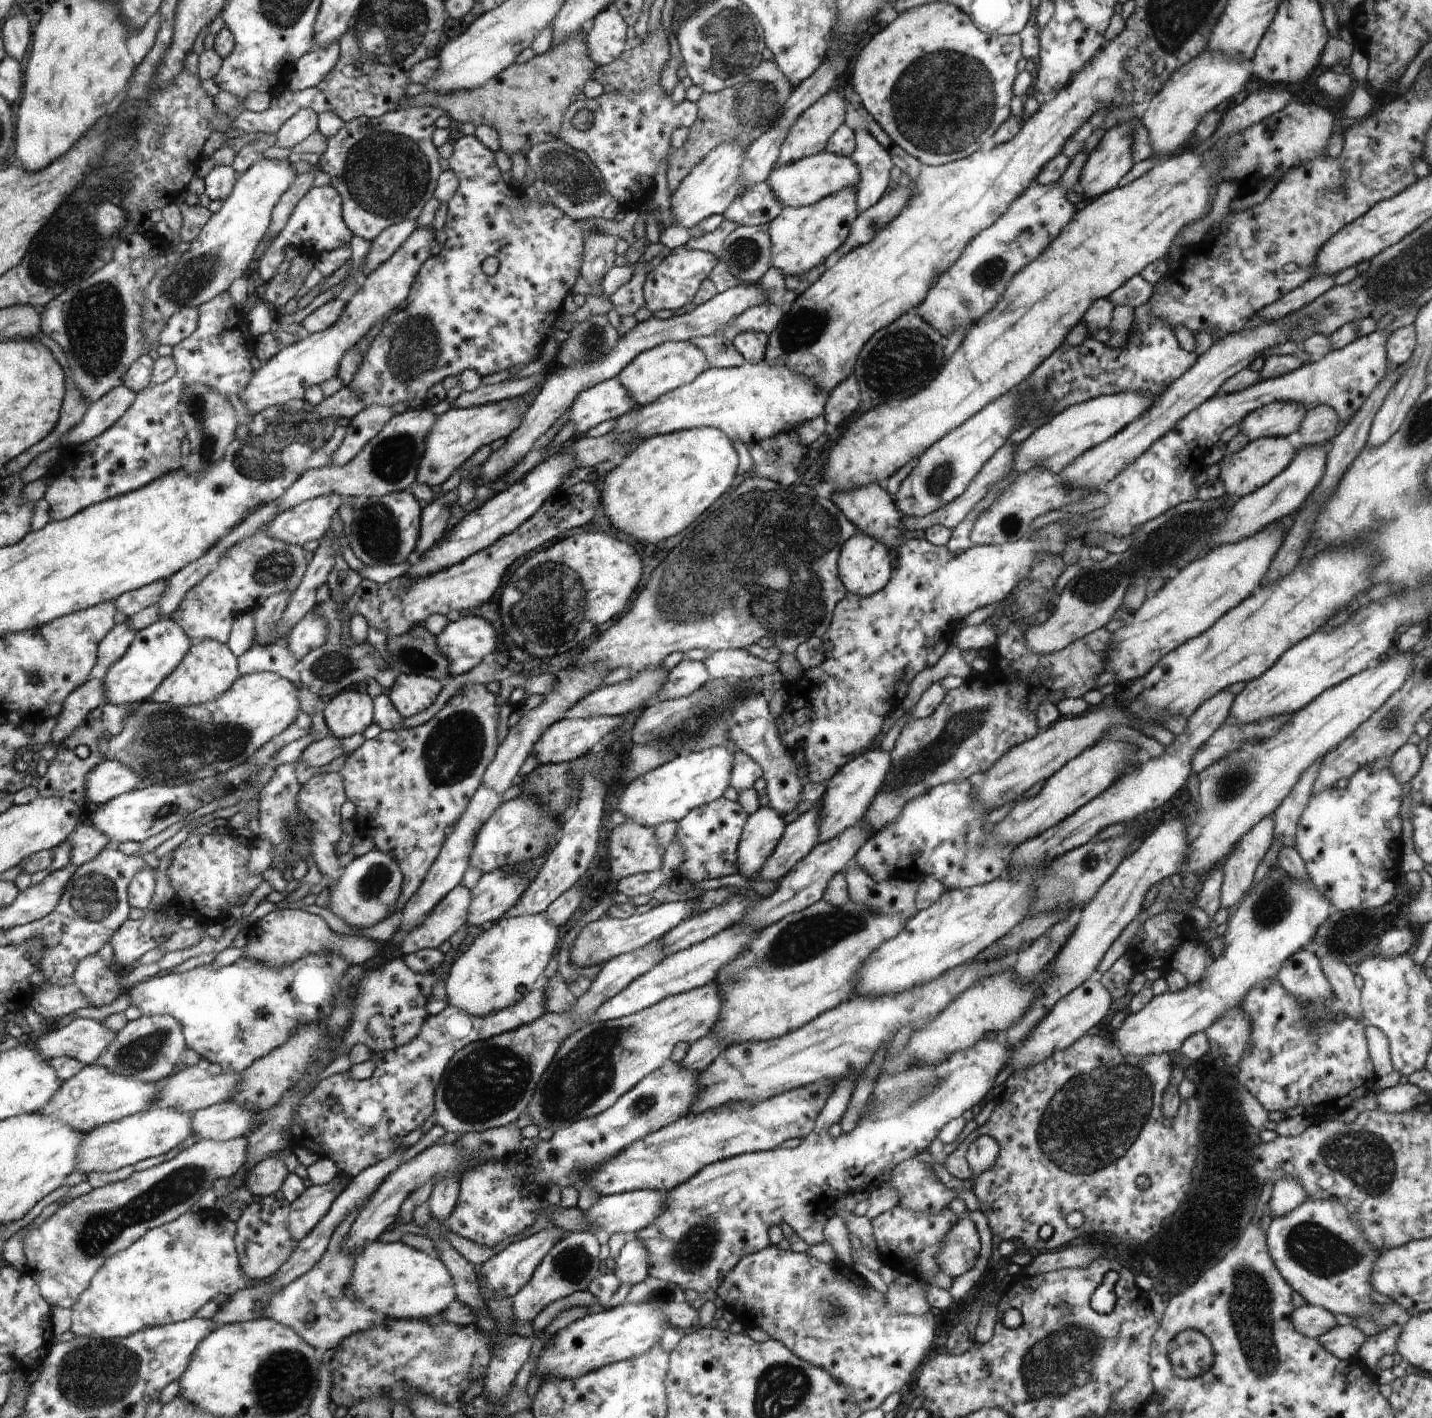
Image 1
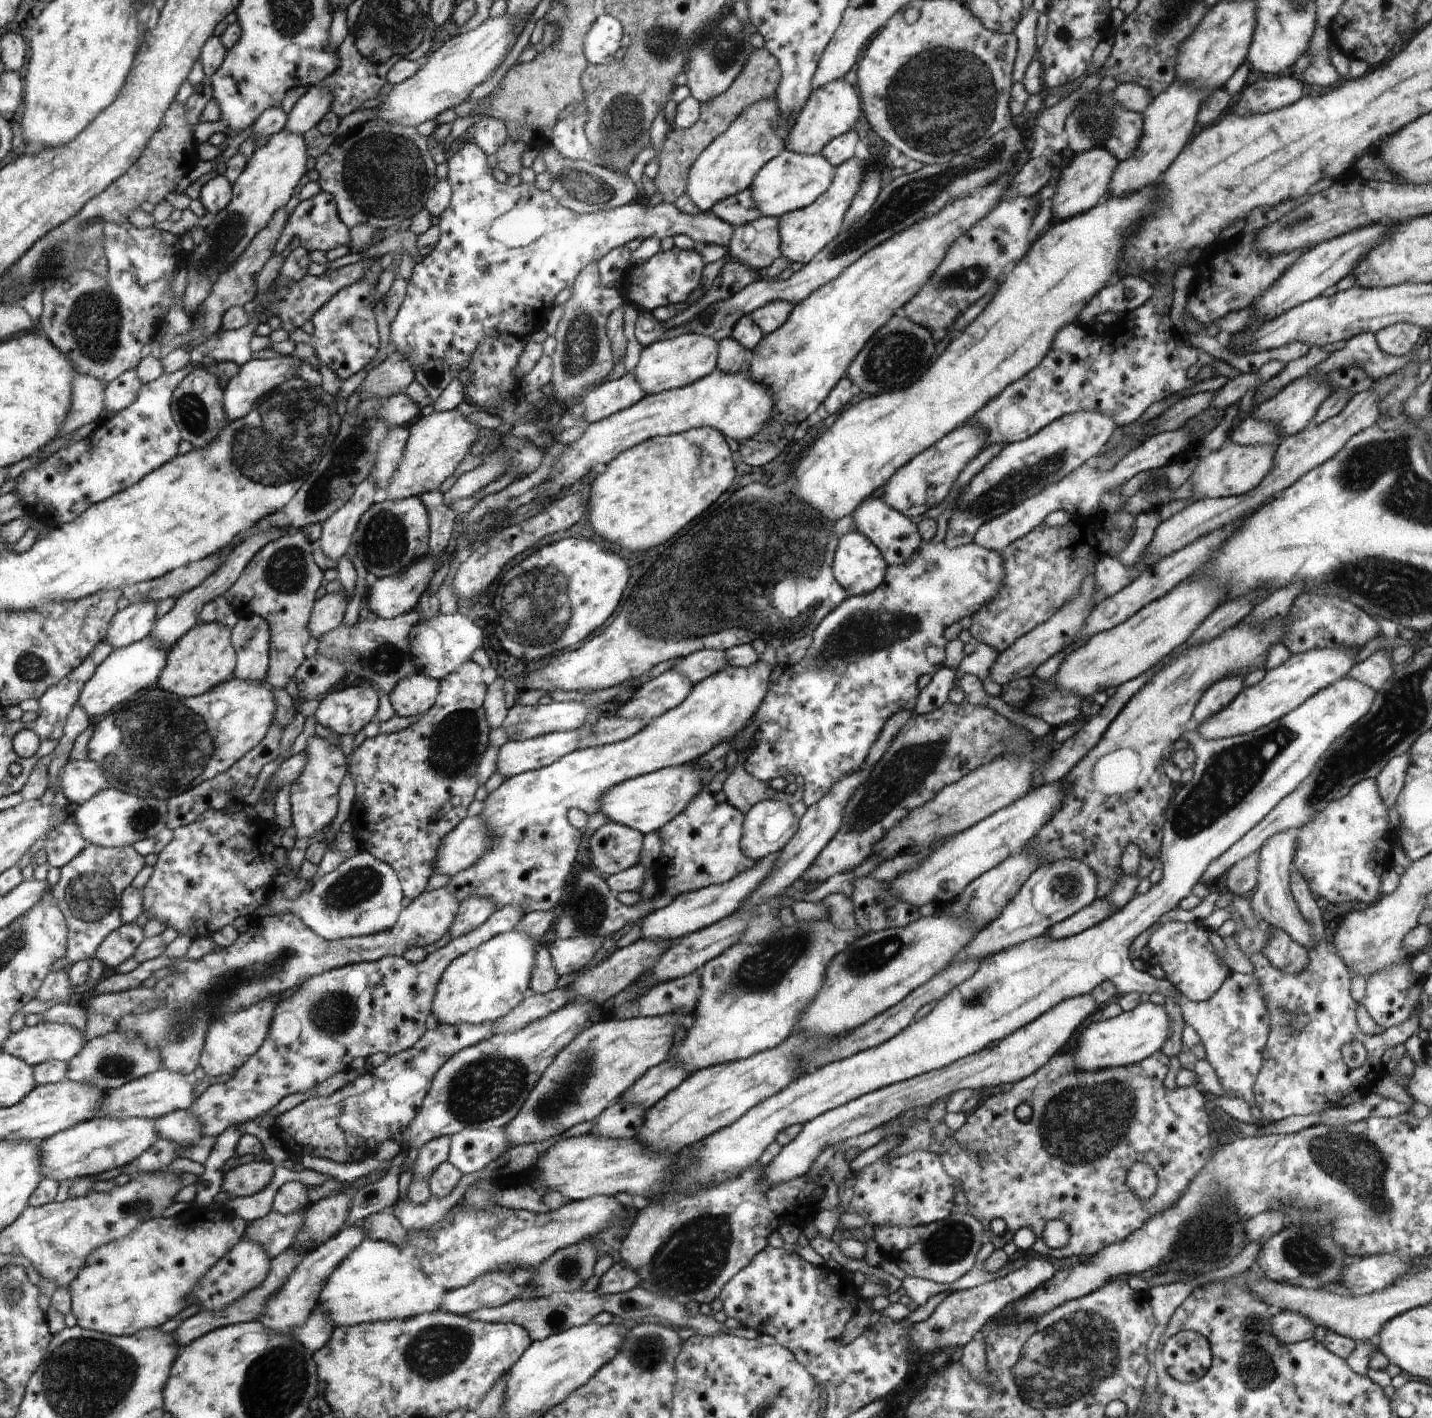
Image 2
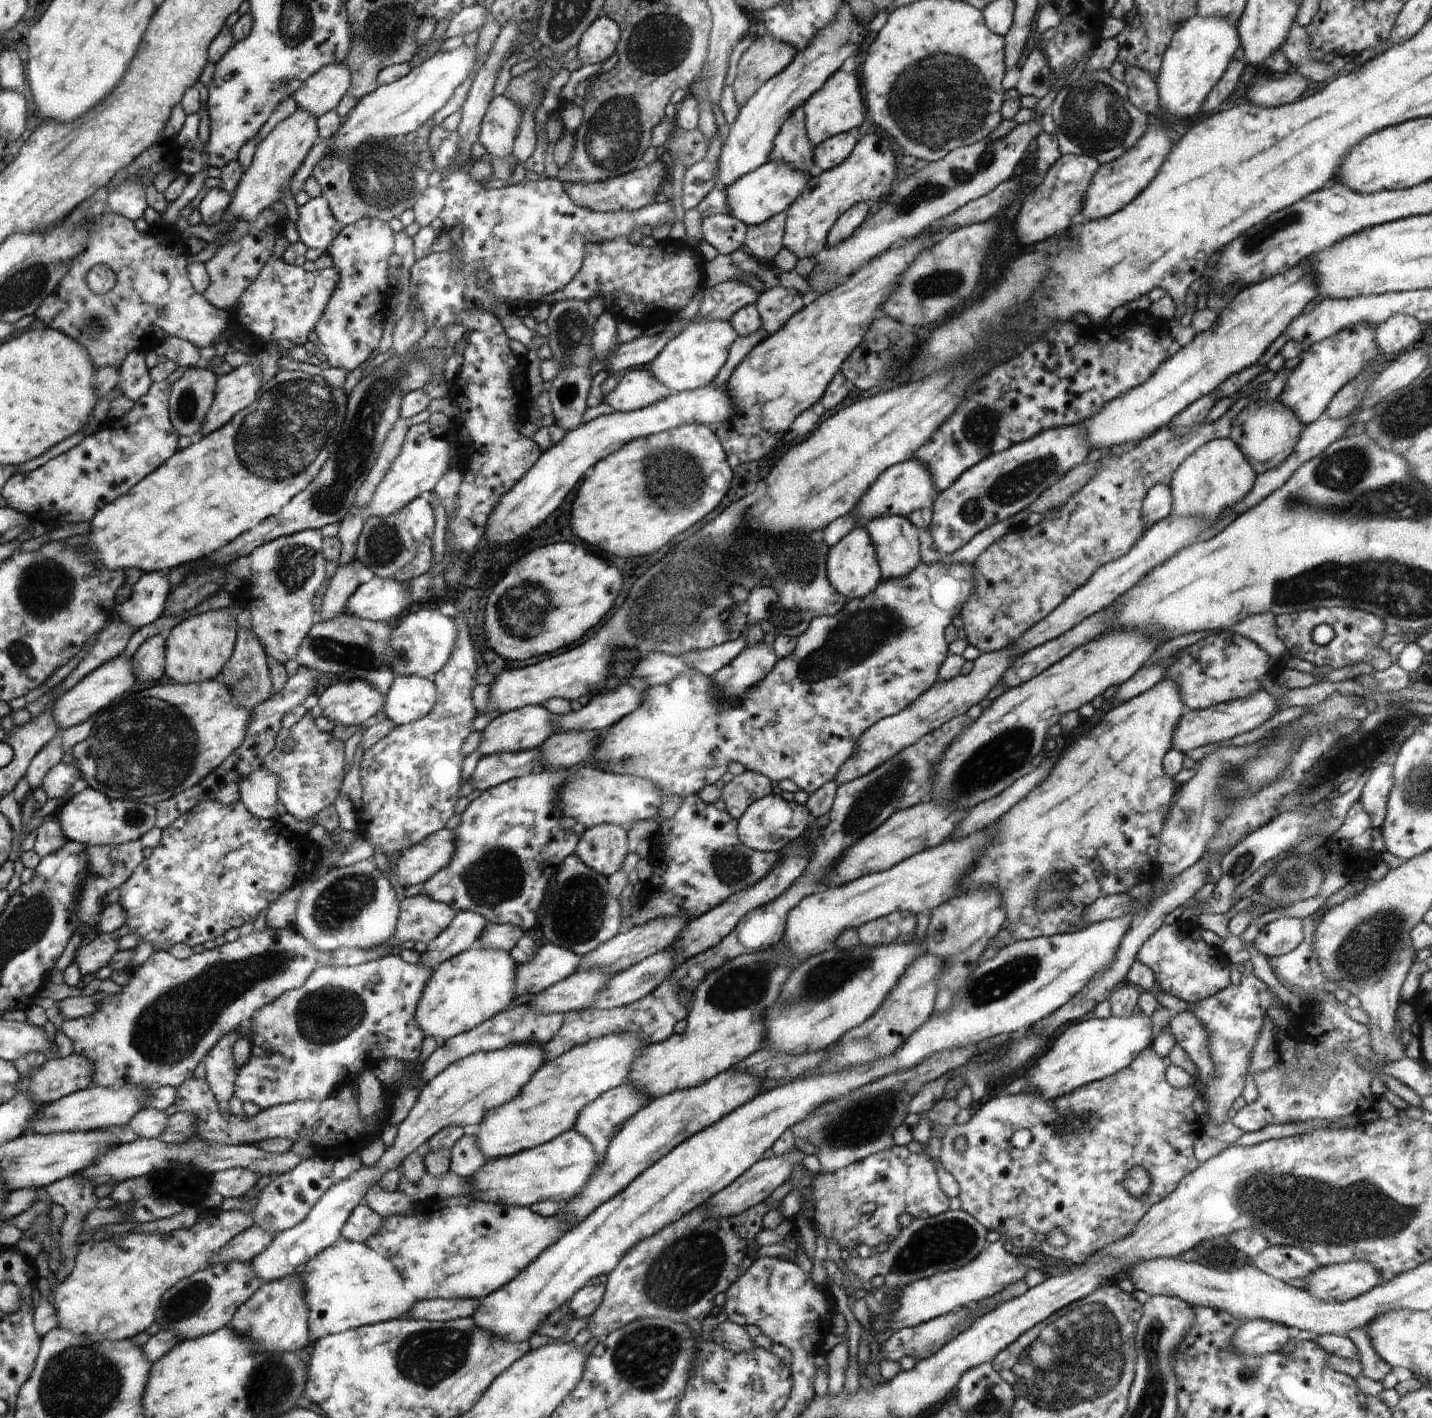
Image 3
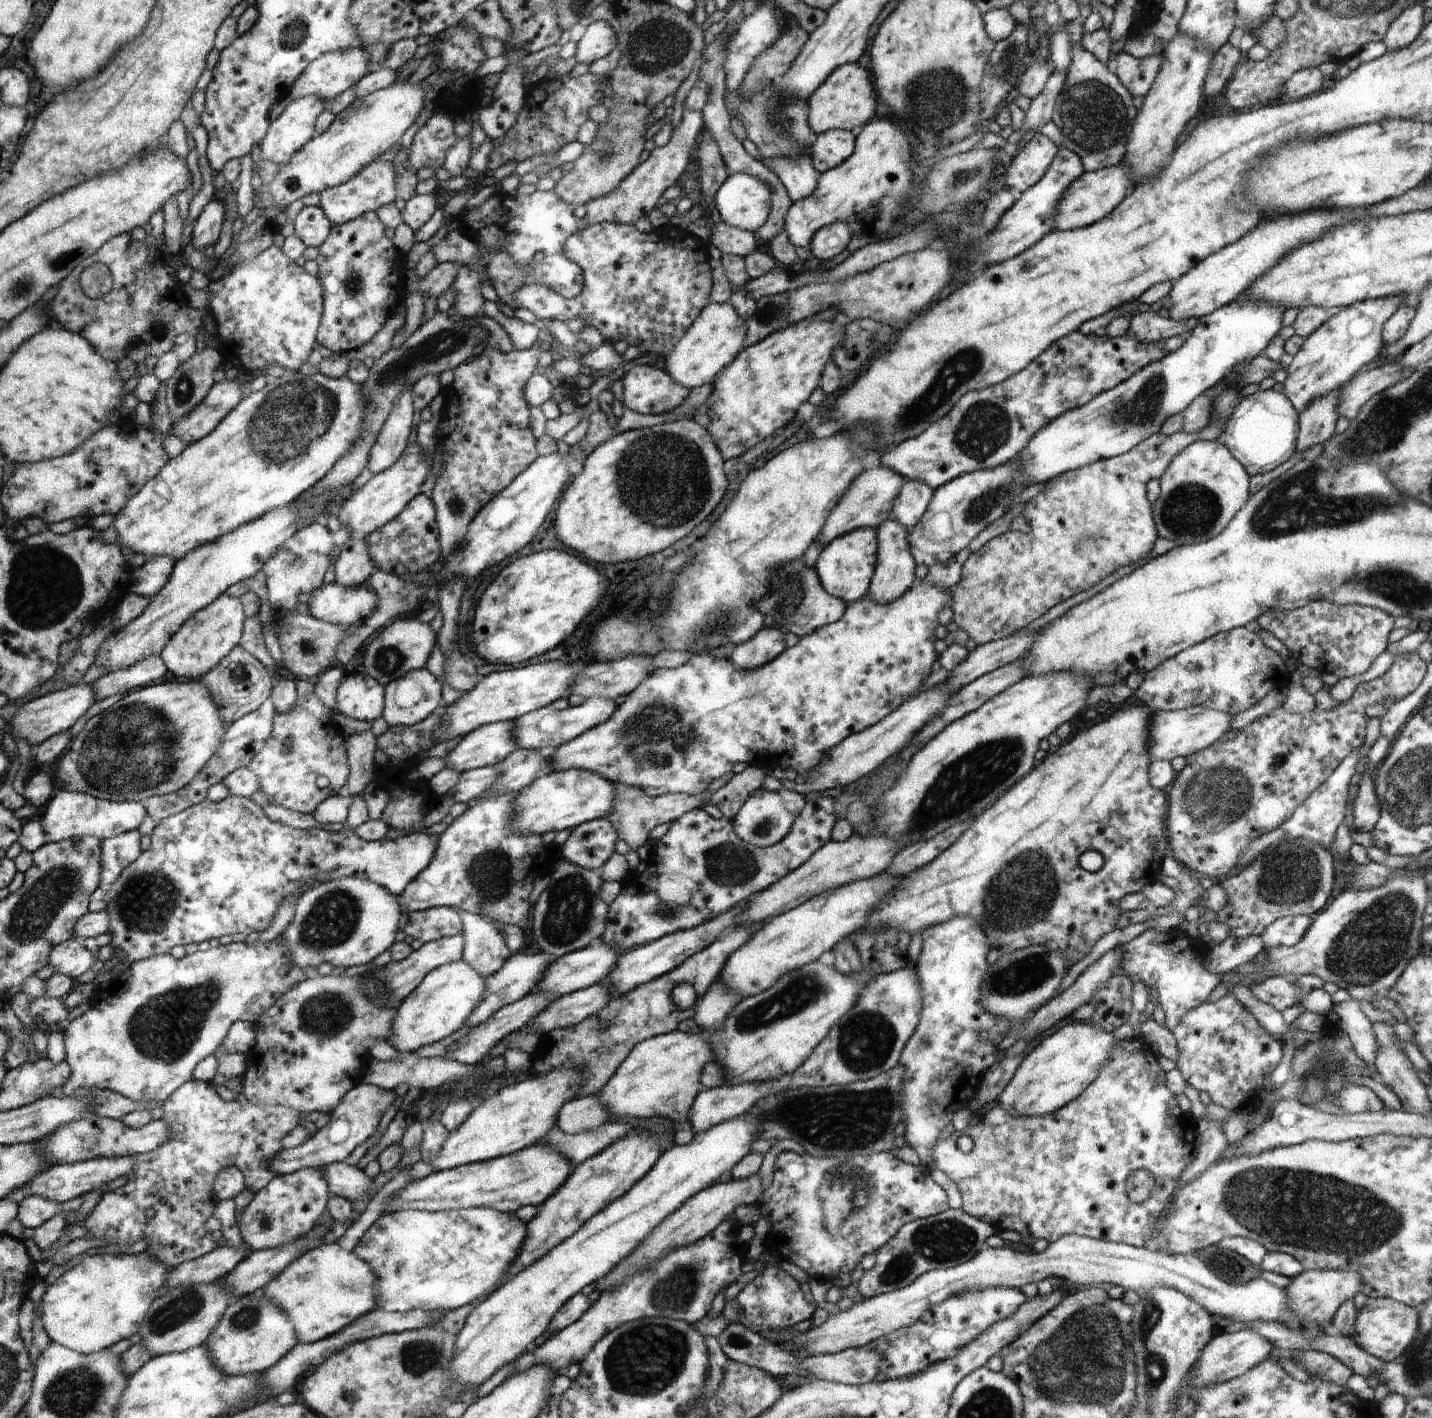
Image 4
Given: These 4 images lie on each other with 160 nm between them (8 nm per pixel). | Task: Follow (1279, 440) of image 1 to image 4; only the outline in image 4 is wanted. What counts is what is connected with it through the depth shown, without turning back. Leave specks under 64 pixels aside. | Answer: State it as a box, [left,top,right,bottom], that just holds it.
[1153,440,1250,546]

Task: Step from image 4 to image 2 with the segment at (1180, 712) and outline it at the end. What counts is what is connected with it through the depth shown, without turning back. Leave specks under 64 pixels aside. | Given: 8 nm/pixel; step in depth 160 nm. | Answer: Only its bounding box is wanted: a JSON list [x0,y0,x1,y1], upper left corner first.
[1193,648,1360,740]

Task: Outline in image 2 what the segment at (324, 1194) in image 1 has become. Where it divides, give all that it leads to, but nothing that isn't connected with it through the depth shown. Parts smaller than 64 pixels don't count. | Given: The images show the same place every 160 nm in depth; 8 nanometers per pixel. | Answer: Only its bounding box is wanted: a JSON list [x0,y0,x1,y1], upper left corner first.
[245,1205,309,1260]

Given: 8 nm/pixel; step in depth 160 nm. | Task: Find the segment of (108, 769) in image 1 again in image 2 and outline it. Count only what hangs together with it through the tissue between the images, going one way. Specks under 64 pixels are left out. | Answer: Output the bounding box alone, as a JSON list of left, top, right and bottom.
[59,759,108,805]

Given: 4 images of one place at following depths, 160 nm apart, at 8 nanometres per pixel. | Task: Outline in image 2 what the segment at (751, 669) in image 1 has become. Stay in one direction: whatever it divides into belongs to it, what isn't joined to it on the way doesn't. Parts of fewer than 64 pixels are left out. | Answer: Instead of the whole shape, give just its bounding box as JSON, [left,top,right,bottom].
[670,649,726,686]

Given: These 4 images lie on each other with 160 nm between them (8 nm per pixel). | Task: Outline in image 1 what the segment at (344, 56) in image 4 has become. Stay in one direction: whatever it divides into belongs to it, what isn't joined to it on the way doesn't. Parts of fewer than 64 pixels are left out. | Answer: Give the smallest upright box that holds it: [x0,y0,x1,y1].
[276,110,318,149]

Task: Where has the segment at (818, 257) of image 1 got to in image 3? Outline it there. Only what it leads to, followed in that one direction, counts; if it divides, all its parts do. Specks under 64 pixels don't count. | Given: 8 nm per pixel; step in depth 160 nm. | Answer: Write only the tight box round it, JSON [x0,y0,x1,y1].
[783,133,896,258]

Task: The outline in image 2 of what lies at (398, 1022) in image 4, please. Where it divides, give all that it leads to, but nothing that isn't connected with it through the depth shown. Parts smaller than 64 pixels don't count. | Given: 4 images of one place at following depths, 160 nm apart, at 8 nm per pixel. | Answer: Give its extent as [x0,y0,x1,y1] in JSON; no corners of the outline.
[433,930,541,1024]

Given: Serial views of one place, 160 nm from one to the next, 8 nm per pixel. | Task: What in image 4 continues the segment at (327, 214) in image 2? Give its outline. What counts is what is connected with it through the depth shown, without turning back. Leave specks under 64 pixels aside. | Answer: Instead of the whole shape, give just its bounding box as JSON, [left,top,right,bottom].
[294,206,334,247]

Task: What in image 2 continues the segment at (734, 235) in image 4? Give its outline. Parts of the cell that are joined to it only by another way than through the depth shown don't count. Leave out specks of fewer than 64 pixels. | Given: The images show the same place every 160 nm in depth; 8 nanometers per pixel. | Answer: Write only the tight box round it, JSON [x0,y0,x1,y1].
[389,143,735,372]

